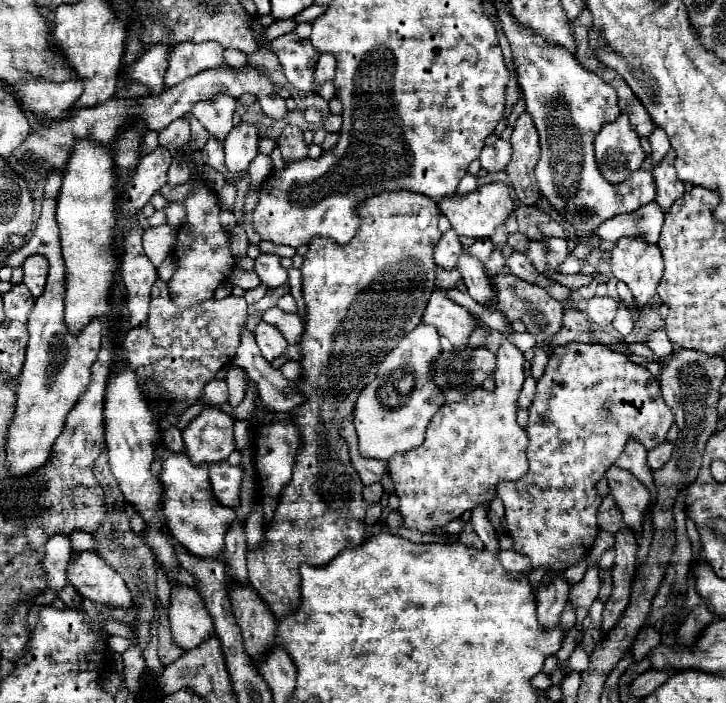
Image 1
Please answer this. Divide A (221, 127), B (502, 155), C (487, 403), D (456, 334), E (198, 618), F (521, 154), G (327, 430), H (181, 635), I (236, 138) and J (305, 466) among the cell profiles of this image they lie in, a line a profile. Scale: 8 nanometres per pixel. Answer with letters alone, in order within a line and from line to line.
A
B
C
D
E H
F
G J
I

